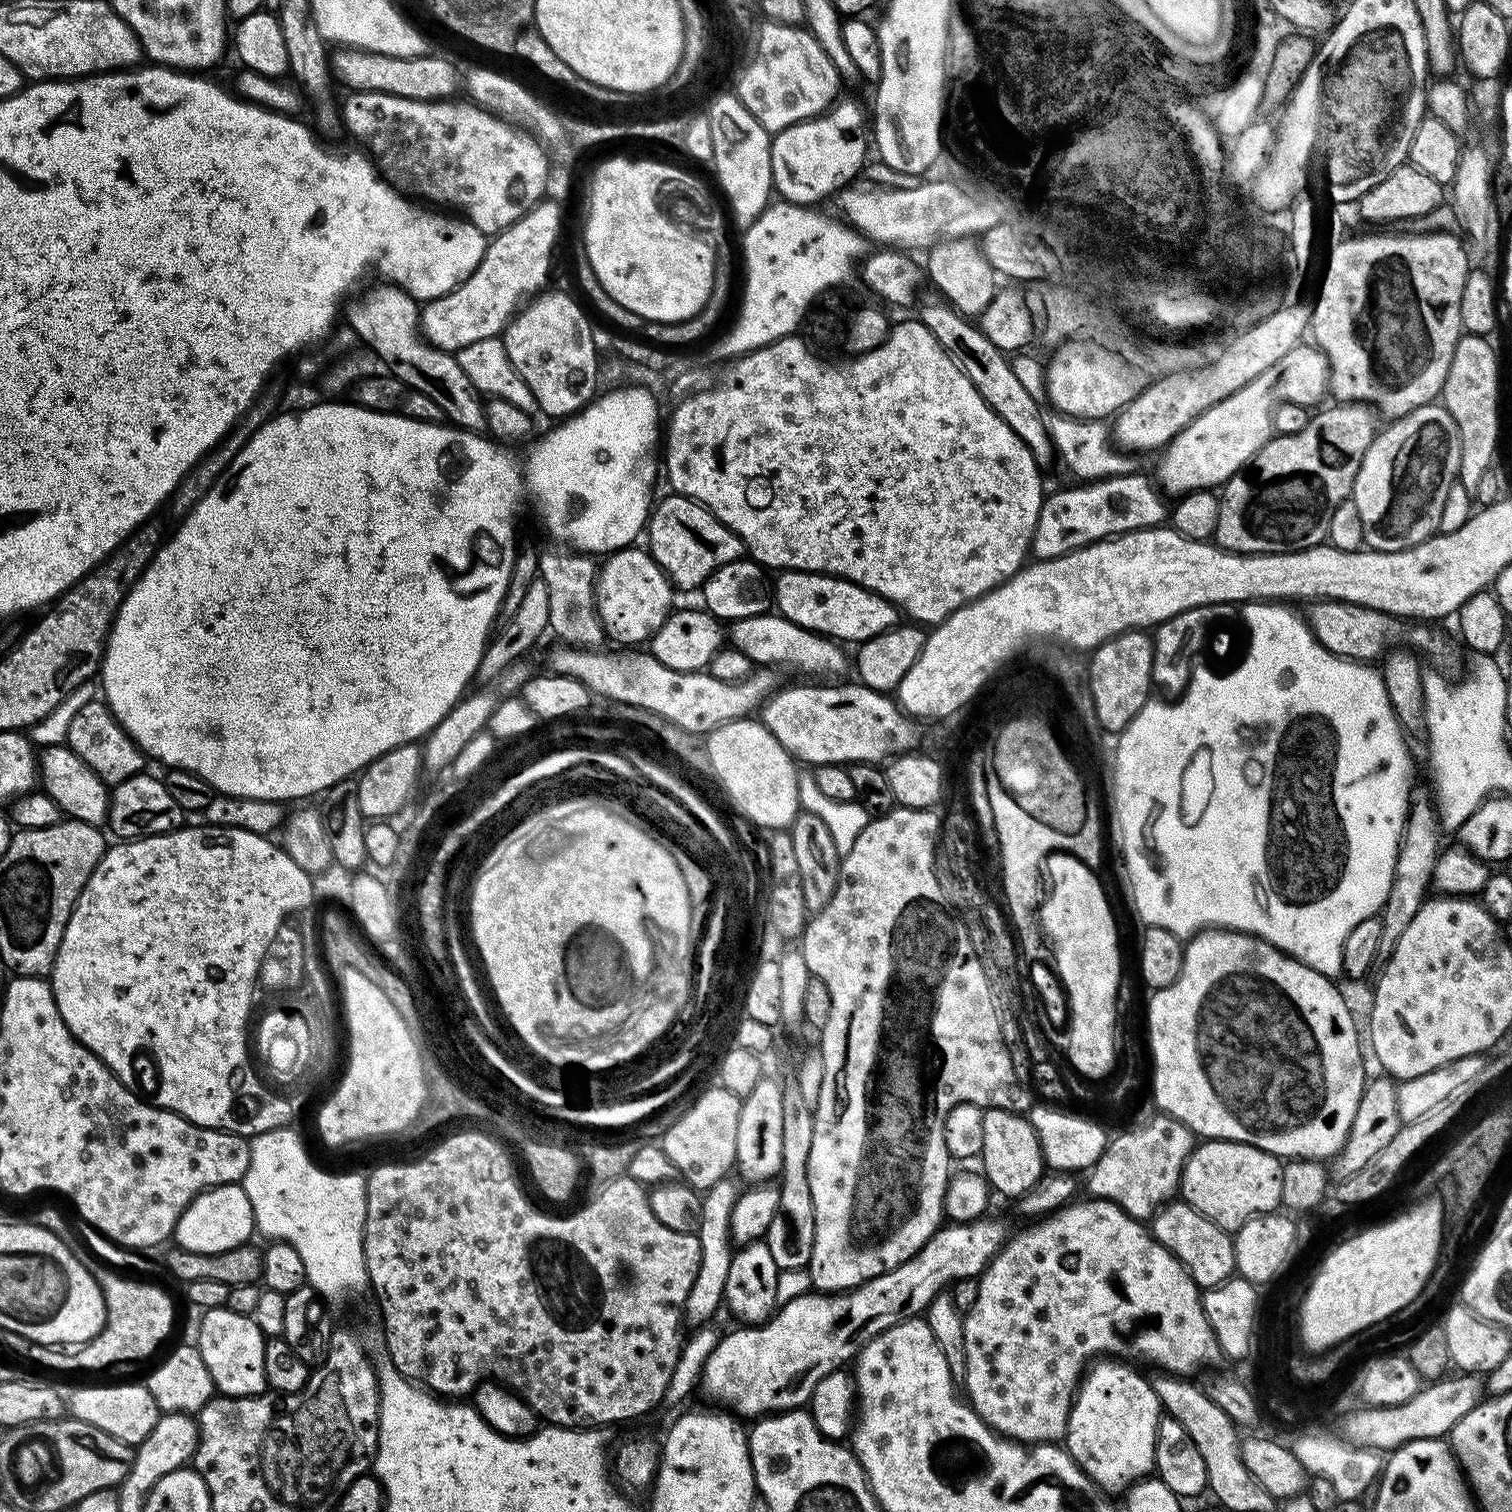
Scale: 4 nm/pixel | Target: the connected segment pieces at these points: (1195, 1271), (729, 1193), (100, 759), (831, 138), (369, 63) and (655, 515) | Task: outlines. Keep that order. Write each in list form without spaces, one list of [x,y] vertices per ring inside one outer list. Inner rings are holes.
[[[1169,1202],[1151,1217],[1150,1231],[1152,1237],[1192,1275],[1194,1282],[1201,1290],[1218,1287],[1227,1282],[1236,1272],[1236,1245],[1229,1233],[1220,1229],[1217,1224],[1210,1222],[1210,1218],[1195,1212],[1187,1202]]]
[[[728,1178],[720,1180],[715,1186],[707,1189],[702,1198],[702,1218],[700,1219],[700,1227],[696,1232],[699,1244],[702,1246],[702,1262],[694,1284],[690,1288],[690,1294],[687,1295],[682,1313],[685,1323],[692,1325],[692,1328],[700,1328],[709,1323],[709,1319],[715,1314],[719,1306],[721,1308],[723,1303],[728,1270],[730,1270],[734,1253],[729,1218],[738,1195],[738,1188],[735,1188],[730,1181],[731,1179]]]
[[[93,698],[74,714],[74,722],[70,722],[68,739],[66,741],[70,750],[102,778],[102,782],[115,786],[126,782],[126,778],[134,778],[138,773],[145,771],[146,757],[144,751],[128,737],[128,731],[116,721],[116,715],[109,710],[103,699]]]
[[[844,100],[835,103],[825,116],[794,124],[773,135],[773,187],[787,203],[800,207],[817,205],[816,202],[844,190],[855,181],[854,176],[863,171],[868,160],[868,118],[854,101]]]
[[[340,46],[330,56],[330,68],[335,79],[341,80],[352,92],[385,92],[407,100],[447,100],[457,95],[458,74],[451,59],[443,55],[425,54],[398,58],[377,52],[366,52],[363,48]]]
[[[668,494],[668,497],[660,505],[651,509],[646,521],[646,536],[648,532],[648,544],[646,551],[654,558],[654,562],[664,571],[664,575],[672,581],[677,589],[699,589],[722,566],[741,559],[745,555],[744,543],[732,533],[726,525],[719,520],[708,508],[703,508],[696,500],[685,496]]]

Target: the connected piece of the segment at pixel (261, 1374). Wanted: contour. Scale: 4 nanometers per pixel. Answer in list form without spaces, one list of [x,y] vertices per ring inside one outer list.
[[[226,1306],[209,1308],[202,1316],[196,1347],[212,1378],[213,1387],[221,1395],[230,1397],[263,1395],[268,1386],[265,1376],[267,1339],[256,1320]]]

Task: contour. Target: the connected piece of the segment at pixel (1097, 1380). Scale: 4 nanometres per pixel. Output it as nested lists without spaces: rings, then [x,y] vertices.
[[[1116,1358],[1093,1363],[1083,1373],[1076,1399],[1068,1411],[1066,1451],[1105,1494],[1127,1493],[1156,1466],[1156,1435],[1162,1405],[1150,1380],[1132,1368],[1135,1367],[1131,1363]]]

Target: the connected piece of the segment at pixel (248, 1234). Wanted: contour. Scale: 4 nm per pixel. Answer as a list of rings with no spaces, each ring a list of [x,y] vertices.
[[[223,1184],[217,1188],[210,1188],[206,1192],[201,1192],[190,1202],[188,1209],[178,1218],[174,1240],[179,1247],[188,1252],[198,1254],[218,1254],[222,1250],[234,1250],[234,1246],[242,1246],[253,1239],[256,1219],[250,1206],[250,1198],[246,1198],[243,1187],[240,1184]]]

